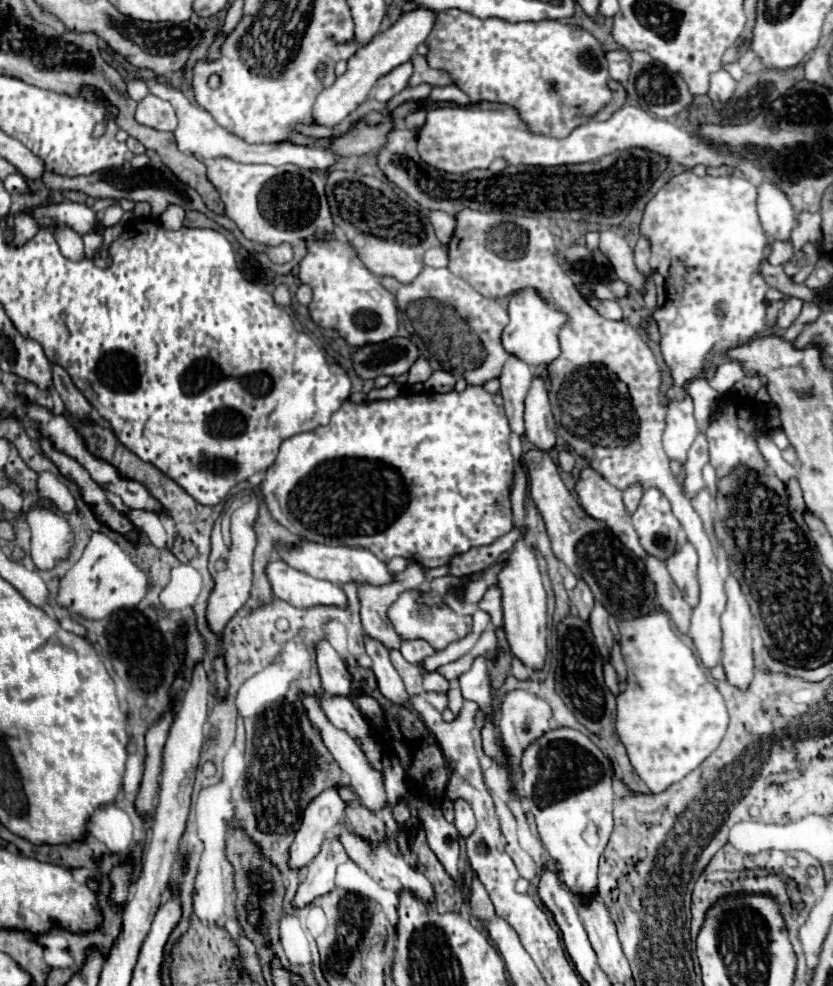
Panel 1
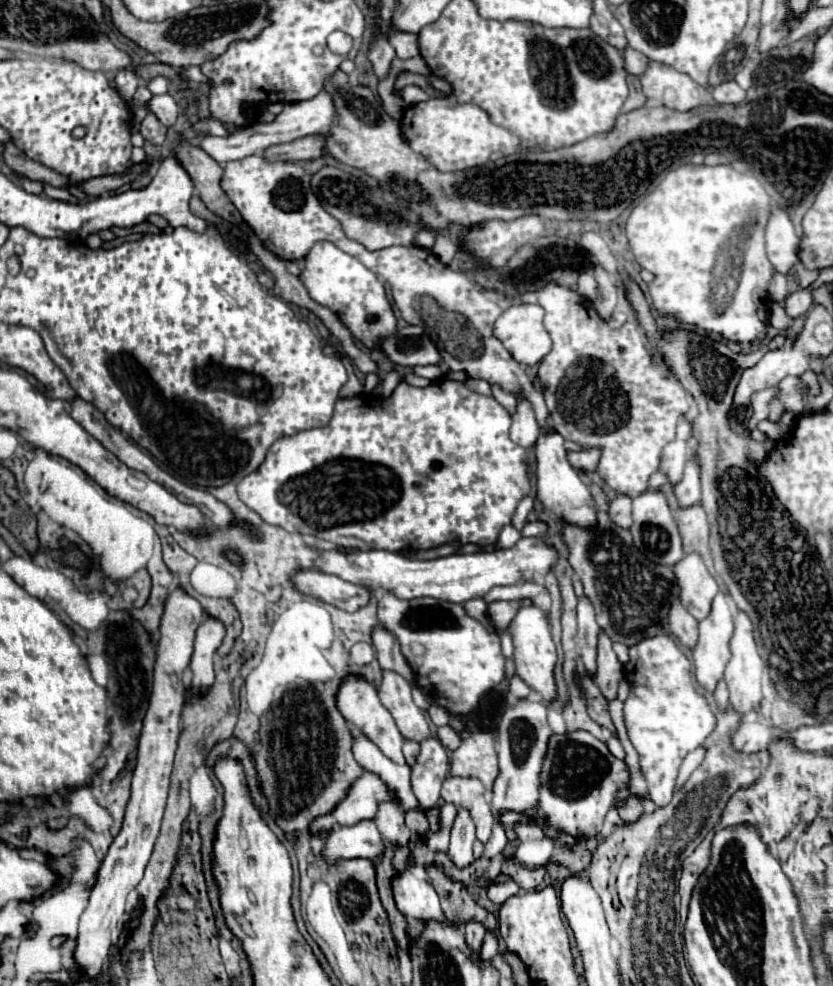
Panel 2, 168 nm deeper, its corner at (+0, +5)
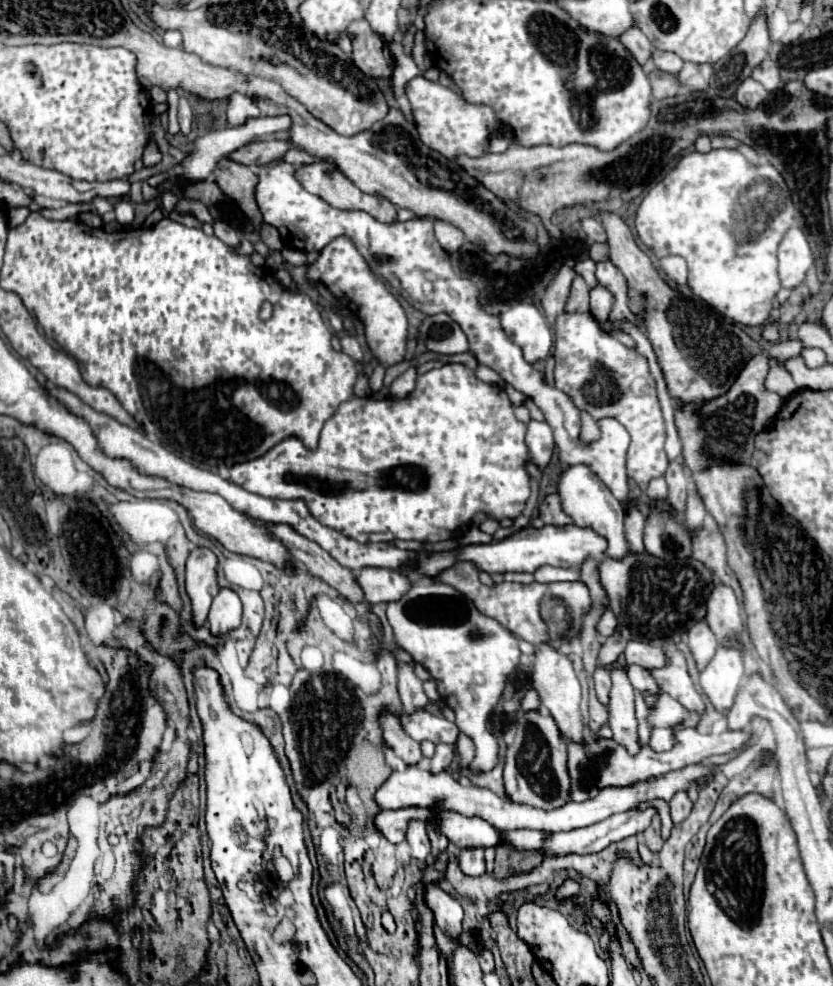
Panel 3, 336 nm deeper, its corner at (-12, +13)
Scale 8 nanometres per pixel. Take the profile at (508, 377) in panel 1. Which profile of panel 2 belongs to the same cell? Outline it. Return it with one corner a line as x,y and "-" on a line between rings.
518,397
518,407
516,407
516,413
512,415
510,439
514,443
518,443
520,447
530,449
538,441
538,435
540,435
540,427
534,419
534,411
532,411
530,403

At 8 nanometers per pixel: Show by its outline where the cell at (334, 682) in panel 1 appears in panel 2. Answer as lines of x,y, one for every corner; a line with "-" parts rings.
348,675
340,689
338,689
338,709
344,715
344,719
348,723
352,723
354,731
362,731
362,735
366,735
388,759
392,759
394,763
404,763
404,755
402,755
402,735
396,729
396,723
392,719
392,715
388,713
388,709
380,703
378,691
374,685
370,685
364,677
356,677
356,675

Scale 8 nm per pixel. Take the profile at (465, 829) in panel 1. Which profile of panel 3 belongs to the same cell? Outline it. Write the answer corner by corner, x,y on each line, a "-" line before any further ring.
482,847
460,849
458,851
458,861
460,861
462,873
466,873
466,875
482,875
486,871
486,865
484,865
484,849

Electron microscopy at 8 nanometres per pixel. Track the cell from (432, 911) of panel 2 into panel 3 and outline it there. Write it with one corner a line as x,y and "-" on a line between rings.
428,883
424,889
424,901
434,915
434,923
440,929
448,929
450,937
456,939
462,933
462,905
456,897
440,889
438,883

